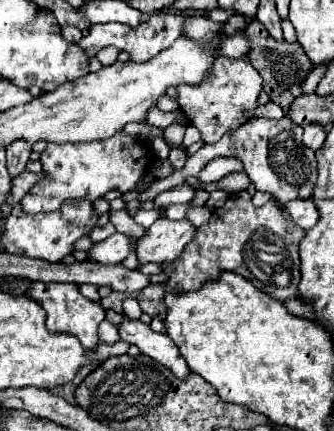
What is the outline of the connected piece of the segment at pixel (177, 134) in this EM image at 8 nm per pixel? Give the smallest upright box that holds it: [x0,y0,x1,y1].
[165,120,187,144]

